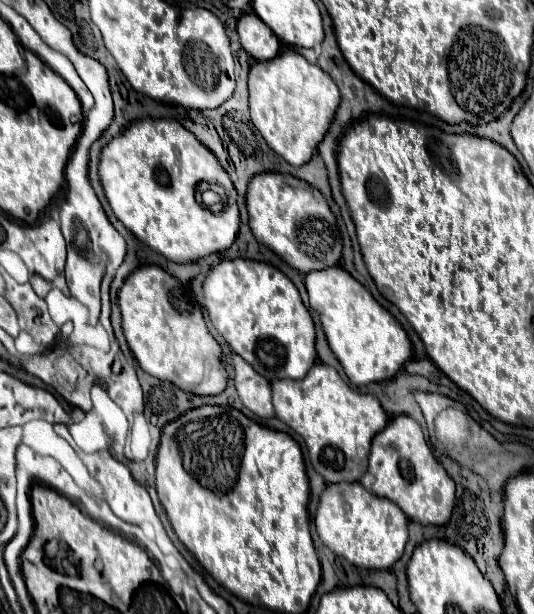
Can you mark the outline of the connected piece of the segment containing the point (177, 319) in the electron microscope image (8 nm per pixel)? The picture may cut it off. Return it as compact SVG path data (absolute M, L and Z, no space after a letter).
M141 266L129 274L123 288L119 290L119 306L123 314L123 332L125 332L127 344L133 356L137 358L139 366L147 374L167 380L177 388L197 396L215 396L225 390L229 376L221 364L221 346L207 330L203 312L195 302L193 292L189 290L187 284L181 284L177 278L173 278L159 266Z

